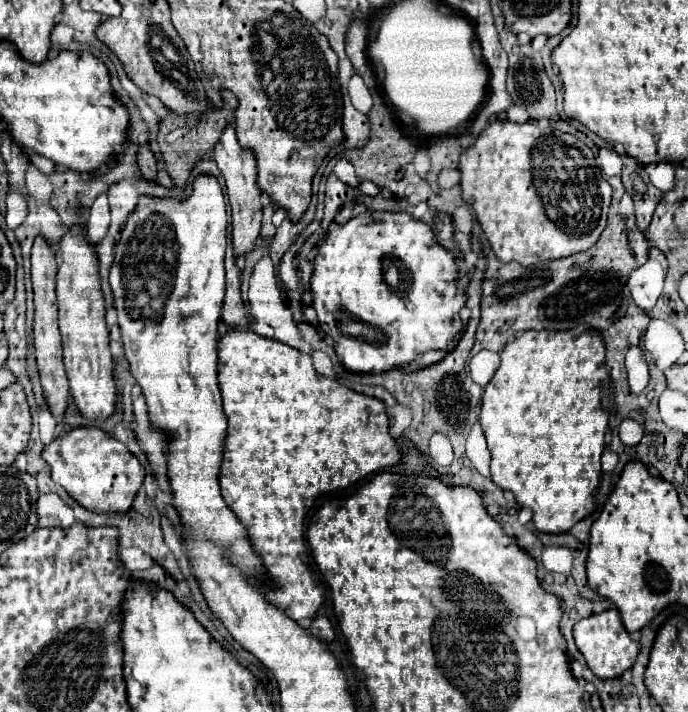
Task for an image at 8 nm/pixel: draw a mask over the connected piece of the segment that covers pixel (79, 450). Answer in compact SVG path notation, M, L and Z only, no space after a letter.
M81 426L61 434L43 450L43 458L51 466L53 480L61 484L75 502L79 502L83 508L93 512L129 512L133 508L133 500L145 478L143 464L127 450L127 446L115 440L113 436L107 436L107 432L93 426Z

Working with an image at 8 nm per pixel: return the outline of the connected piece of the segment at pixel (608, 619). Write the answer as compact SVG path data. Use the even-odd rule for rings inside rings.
M609 608L601 614L591 614L589 618L579 620L573 628L573 638L587 666L599 678L619 678L625 670L629 670L635 664L635 658L639 654L639 644L633 642L633 638L625 630L617 608Z

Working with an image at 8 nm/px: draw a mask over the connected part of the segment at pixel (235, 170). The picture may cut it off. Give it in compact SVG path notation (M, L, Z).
M225 128L221 140L215 146L213 158L217 162L217 168L225 180L227 186L227 194L229 194L229 204L231 204L231 214L233 214L233 232L231 232L231 240L233 240L233 254L237 256L245 256L249 254L257 242L259 242L259 230L261 230L261 192L257 188L257 166L255 166L255 156L249 150L243 150L237 144L237 136L233 132L233 128Z

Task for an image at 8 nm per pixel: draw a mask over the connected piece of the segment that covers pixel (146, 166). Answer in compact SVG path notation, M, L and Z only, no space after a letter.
M141 146L139 148L137 164L139 164L141 176L145 176L145 180L149 180L149 182L155 182L157 180L157 160L155 160L153 152L147 146Z

